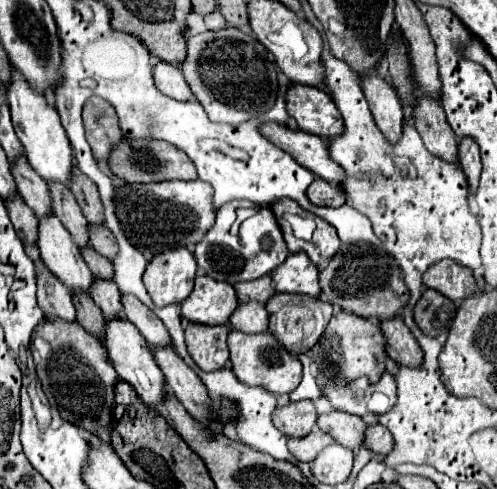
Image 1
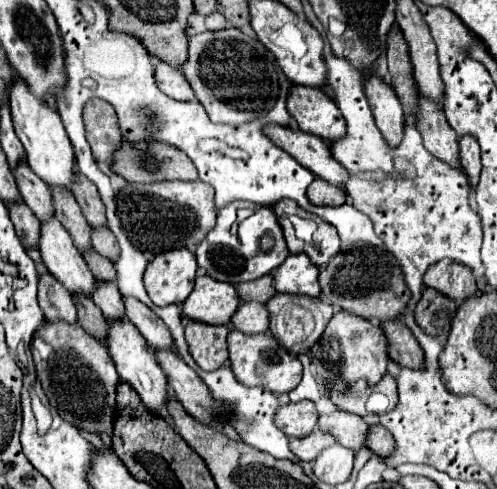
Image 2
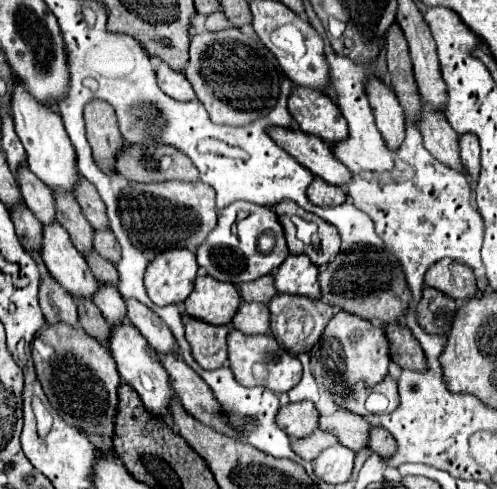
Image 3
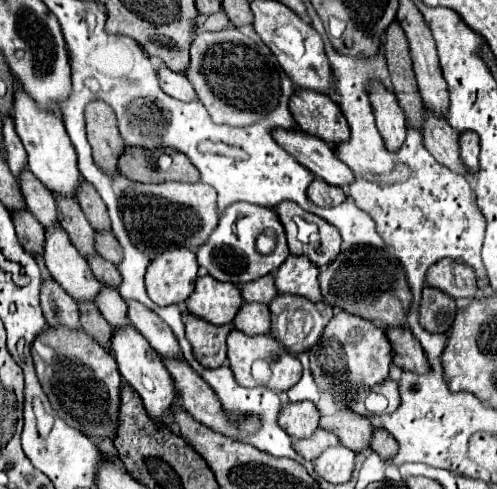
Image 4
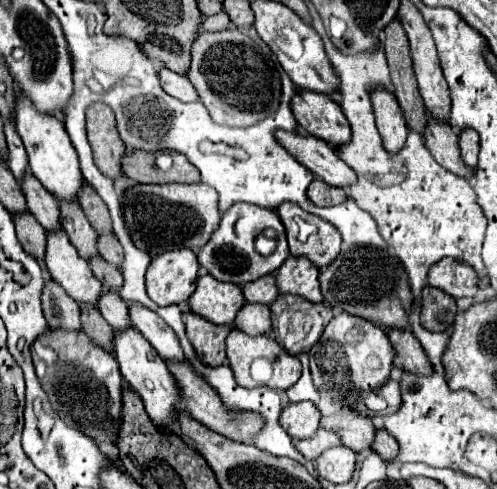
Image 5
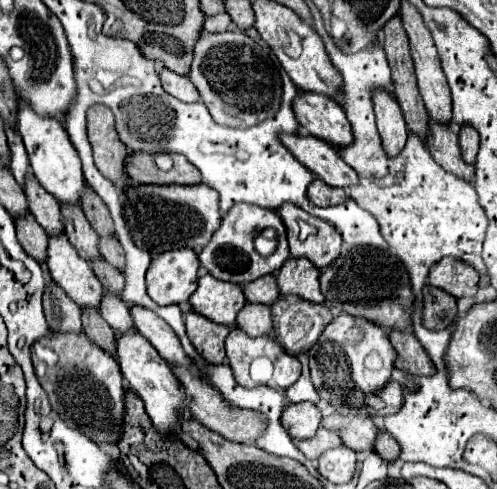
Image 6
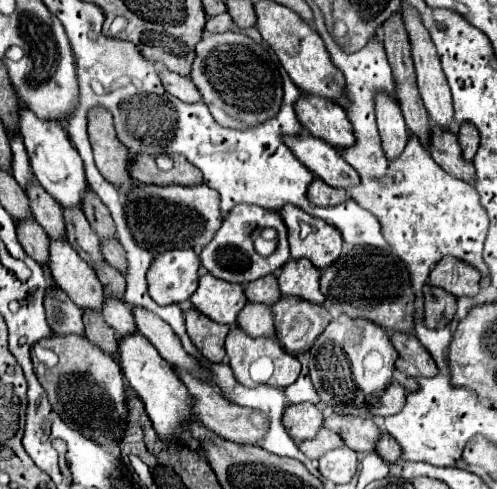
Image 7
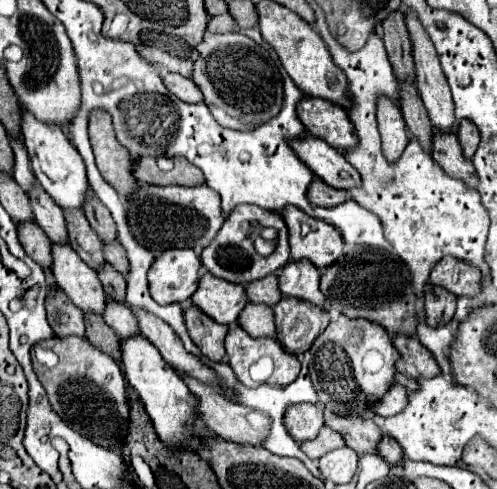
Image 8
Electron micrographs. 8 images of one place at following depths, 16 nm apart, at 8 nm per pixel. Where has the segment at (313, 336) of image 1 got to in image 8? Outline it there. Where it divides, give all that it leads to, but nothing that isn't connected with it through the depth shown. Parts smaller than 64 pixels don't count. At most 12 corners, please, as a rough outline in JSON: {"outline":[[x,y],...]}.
{"outline":[[298,298],[274,306],[278,340],[306,352],[328,326],[328,312]]}

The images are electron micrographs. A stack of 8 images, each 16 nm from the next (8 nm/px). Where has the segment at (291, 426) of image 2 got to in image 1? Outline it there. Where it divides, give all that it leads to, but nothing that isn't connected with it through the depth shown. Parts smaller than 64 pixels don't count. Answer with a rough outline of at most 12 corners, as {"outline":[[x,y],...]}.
{"outline":[[310,400],[274,412],[274,426],[288,438],[308,436],[318,414]]}

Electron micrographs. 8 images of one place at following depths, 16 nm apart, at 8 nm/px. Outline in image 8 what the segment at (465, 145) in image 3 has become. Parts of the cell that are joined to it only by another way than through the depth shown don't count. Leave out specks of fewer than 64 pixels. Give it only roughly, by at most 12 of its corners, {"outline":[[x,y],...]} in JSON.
{"outline":[[470,120],[458,126],[464,156],[472,158],[478,142],[478,128]]}

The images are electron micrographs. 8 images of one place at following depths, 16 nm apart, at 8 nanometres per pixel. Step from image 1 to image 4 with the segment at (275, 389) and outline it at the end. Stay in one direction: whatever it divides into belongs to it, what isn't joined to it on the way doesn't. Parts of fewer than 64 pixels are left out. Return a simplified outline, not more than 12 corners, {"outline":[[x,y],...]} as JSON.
{"outline":[[228,334],[230,368],[240,386],[258,386],[252,362],[270,364],[268,388],[286,392],[302,364],[270,334]]}

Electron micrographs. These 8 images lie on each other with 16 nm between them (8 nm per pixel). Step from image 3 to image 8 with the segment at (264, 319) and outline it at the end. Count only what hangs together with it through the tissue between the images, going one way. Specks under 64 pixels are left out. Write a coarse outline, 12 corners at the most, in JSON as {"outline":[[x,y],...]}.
{"outline":[[248,304],[238,324],[250,336],[276,338],[274,312]]}

